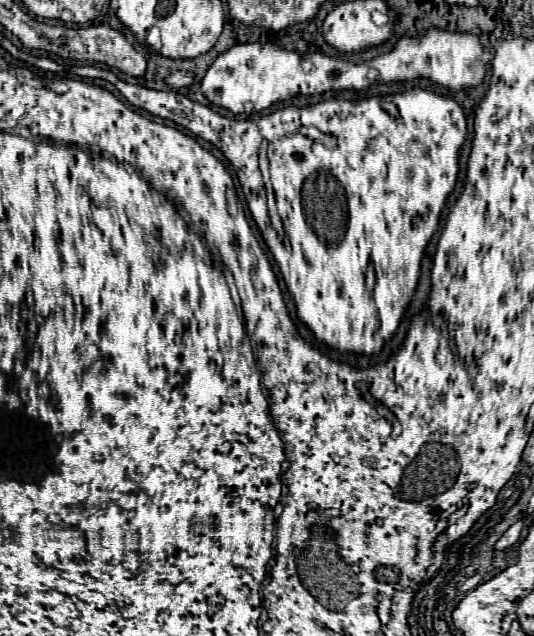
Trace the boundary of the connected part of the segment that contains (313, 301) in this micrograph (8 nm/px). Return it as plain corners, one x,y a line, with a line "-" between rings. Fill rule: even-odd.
79,66
75,68
75,74
81,78
100,78
111,82
135,108
143,108
153,116
171,120
219,148
237,172
251,216
283,274
287,290
295,300
299,320
309,326
317,340
335,350
365,356
381,352
383,344
391,340
399,328
401,318
413,300
425,246
439,226
439,214
447,196
455,190
459,150
467,136
467,120
461,106
453,98
413,88
389,96
389,104
393,104
397,112
393,112
393,108
385,110
381,100
373,96
355,102
333,98
305,108
289,106
257,120
229,120
175,90
159,92
127,84
109,70
-
261,140
269,142
269,174
275,204
289,236
289,250
283,246
267,216
267,196
257,164

